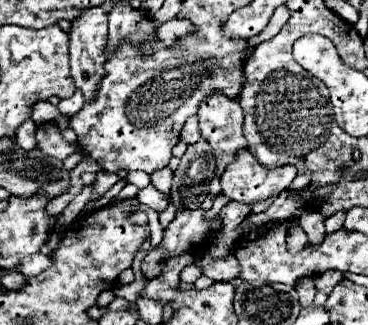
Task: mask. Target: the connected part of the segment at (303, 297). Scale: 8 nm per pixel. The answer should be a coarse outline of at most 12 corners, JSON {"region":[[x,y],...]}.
{"region":[[302,278],[296,284],[302,306],[314,302],[314,280]]}

